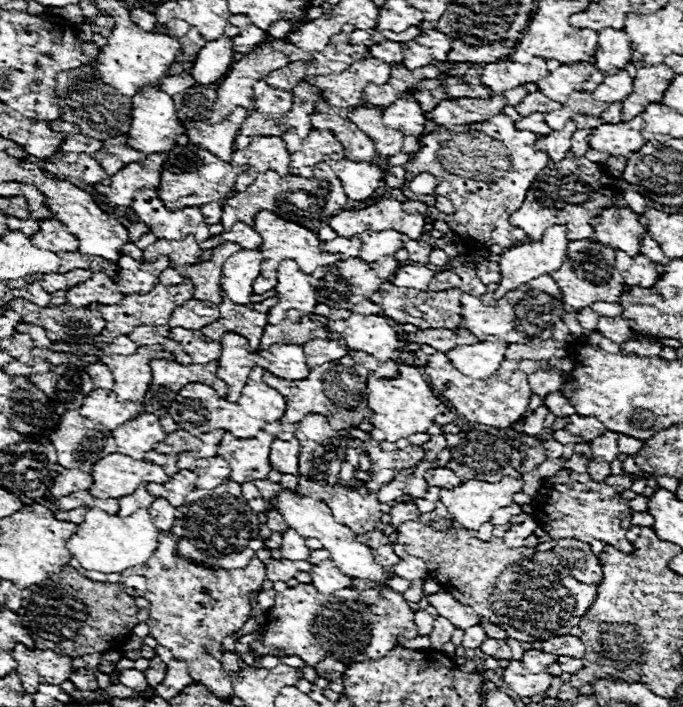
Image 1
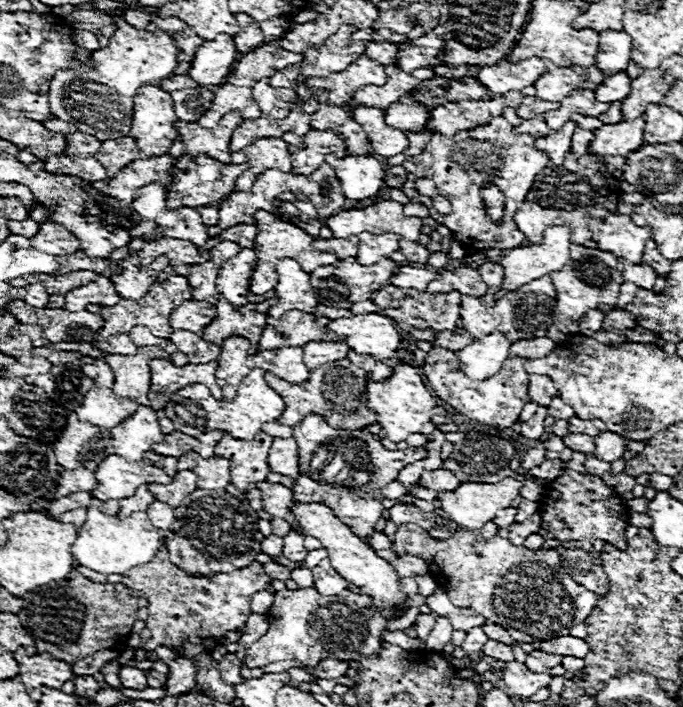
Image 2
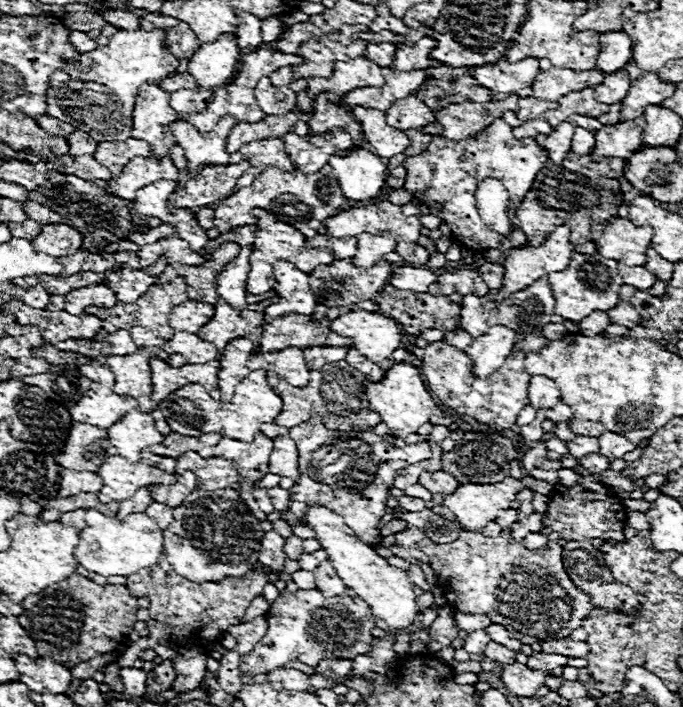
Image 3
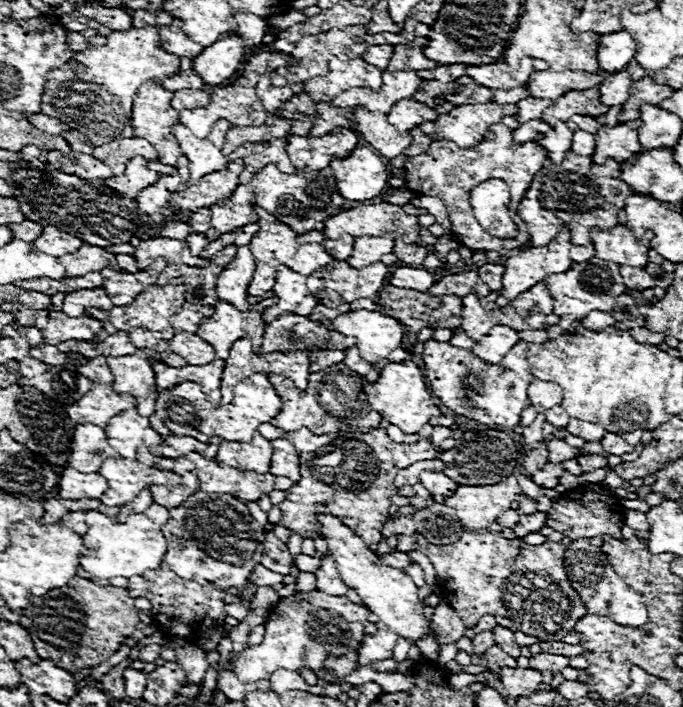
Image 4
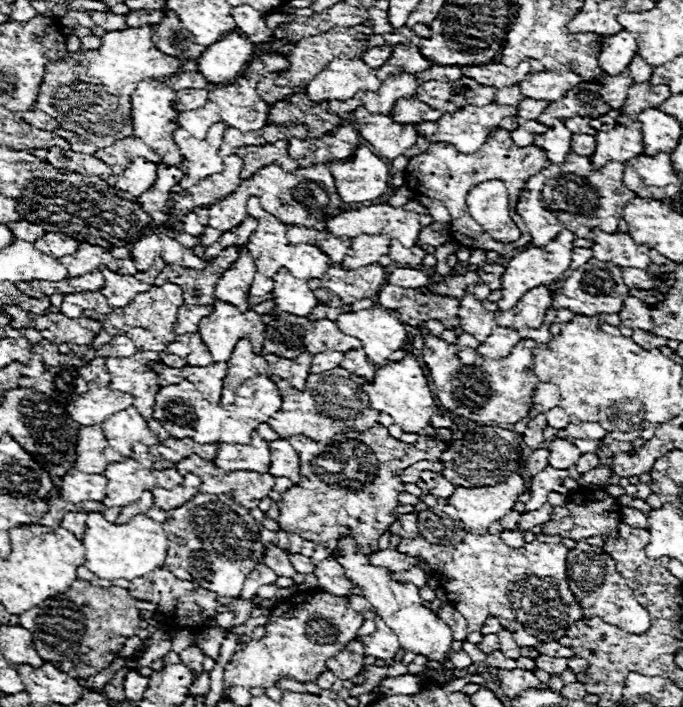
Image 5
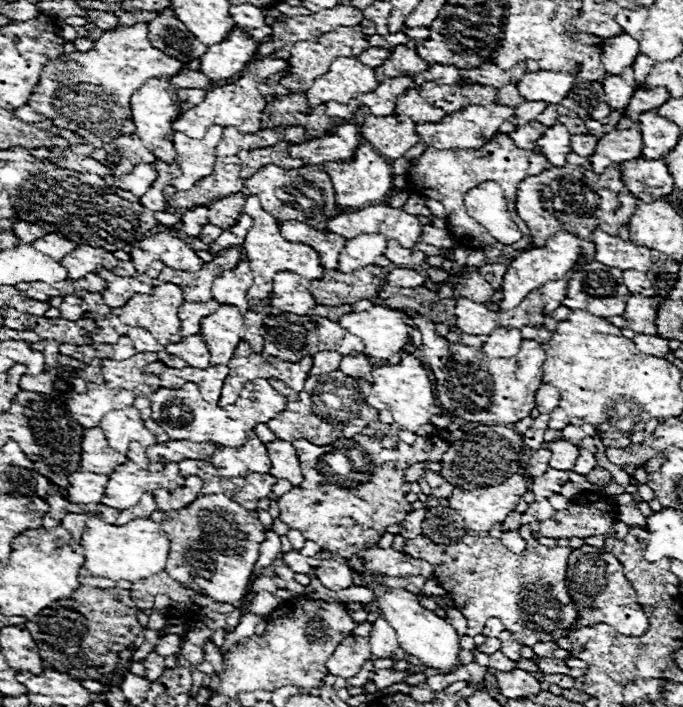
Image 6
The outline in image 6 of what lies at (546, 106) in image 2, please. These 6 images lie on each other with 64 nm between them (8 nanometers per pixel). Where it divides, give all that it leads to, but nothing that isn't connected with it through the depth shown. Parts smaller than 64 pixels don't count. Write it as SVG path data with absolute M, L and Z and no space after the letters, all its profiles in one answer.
M524 100L522 104L516 106L516 114L510 118L510 122L514 126L524 126L528 124L530 120L536 120L536 116L546 108L547 104L545 102L528 102Z

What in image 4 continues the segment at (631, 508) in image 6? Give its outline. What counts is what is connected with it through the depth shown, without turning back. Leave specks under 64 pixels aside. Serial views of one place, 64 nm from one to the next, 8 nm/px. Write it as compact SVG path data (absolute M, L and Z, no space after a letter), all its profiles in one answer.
M626 510L626 516L624 516L624 524L634 528L634 530L648 530L648 520L642 512L636 512L636 510Z

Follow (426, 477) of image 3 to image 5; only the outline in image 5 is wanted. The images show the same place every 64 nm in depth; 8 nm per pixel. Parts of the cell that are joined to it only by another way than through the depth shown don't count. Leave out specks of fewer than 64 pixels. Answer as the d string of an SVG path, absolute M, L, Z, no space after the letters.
M424 470L424 472L420 474L420 478L428 484L430 494L434 494L434 496L448 498L448 496L454 494L454 488L456 488L456 486L450 484L442 474L436 474L436 472L430 472L430 470Z

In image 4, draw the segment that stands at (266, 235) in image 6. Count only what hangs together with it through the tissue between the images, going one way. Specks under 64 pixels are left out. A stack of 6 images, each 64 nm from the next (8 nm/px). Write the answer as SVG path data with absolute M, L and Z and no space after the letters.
M254 206L254 212L258 216L258 226L260 230L252 236L250 240L250 250L254 254L255 271L254 278L248 286L248 294L250 296L262 296L266 292L270 292L275 284L276 268L272 266L278 266L278 264L286 264L290 270L302 274L302 276L312 276L314 272L320 272L324 266L328 266L334 258L324 250L324 246L320 244L298 244L296 242L296 234L290 226L278 222L272 214L268 214L264 208L258 208Z

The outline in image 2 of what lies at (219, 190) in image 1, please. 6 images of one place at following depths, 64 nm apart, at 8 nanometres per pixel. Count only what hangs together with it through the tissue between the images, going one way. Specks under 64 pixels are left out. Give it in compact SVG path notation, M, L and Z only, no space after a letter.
M184 154L176 164L174 164L174 176L176 180L168 184L168 196L166 196L166 206L170 210L174 208L196 208L196 206L210 206L226 200L234 192L236 178L246 170L246 164L218 164L218 160L210 160L206 156L190 158Z

